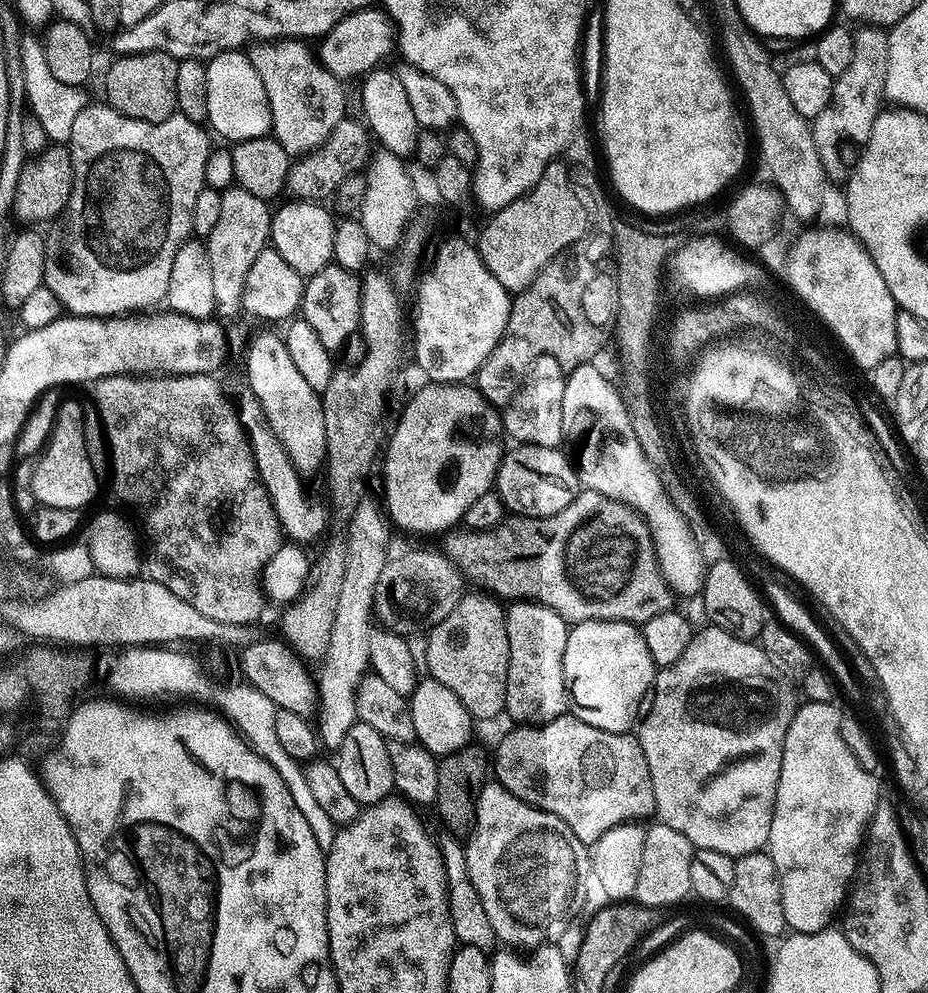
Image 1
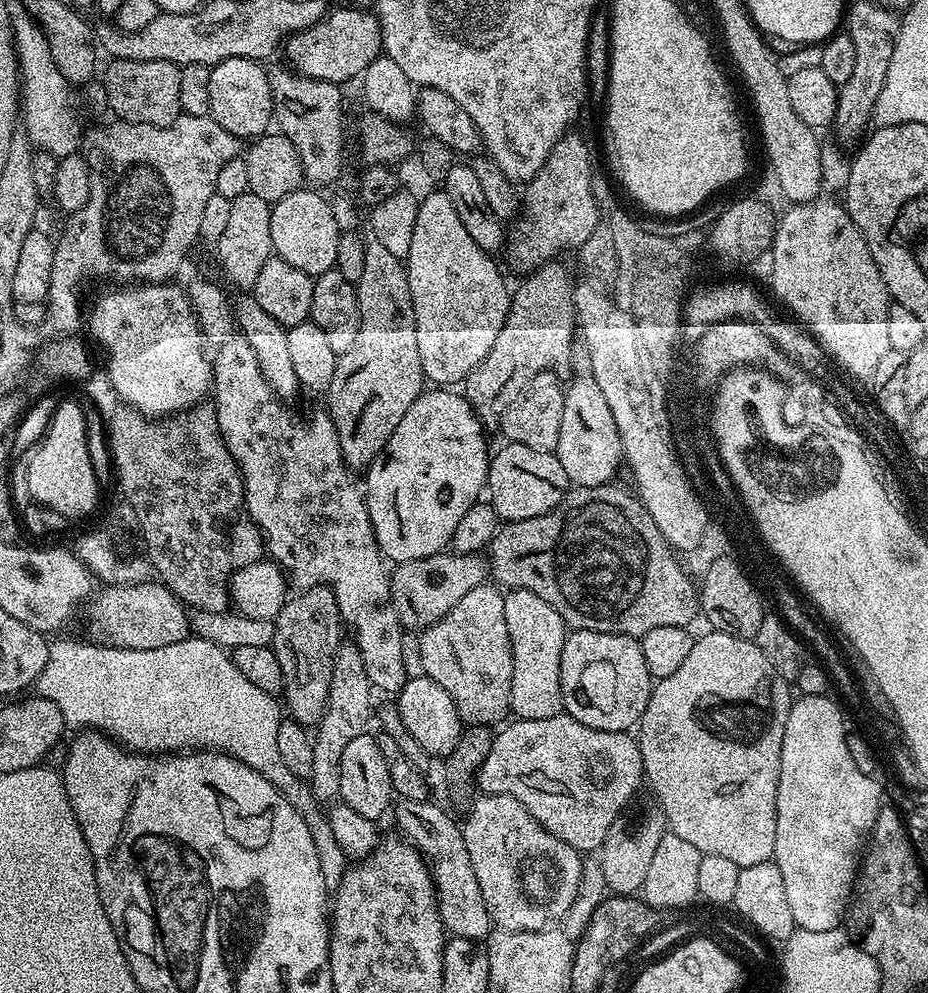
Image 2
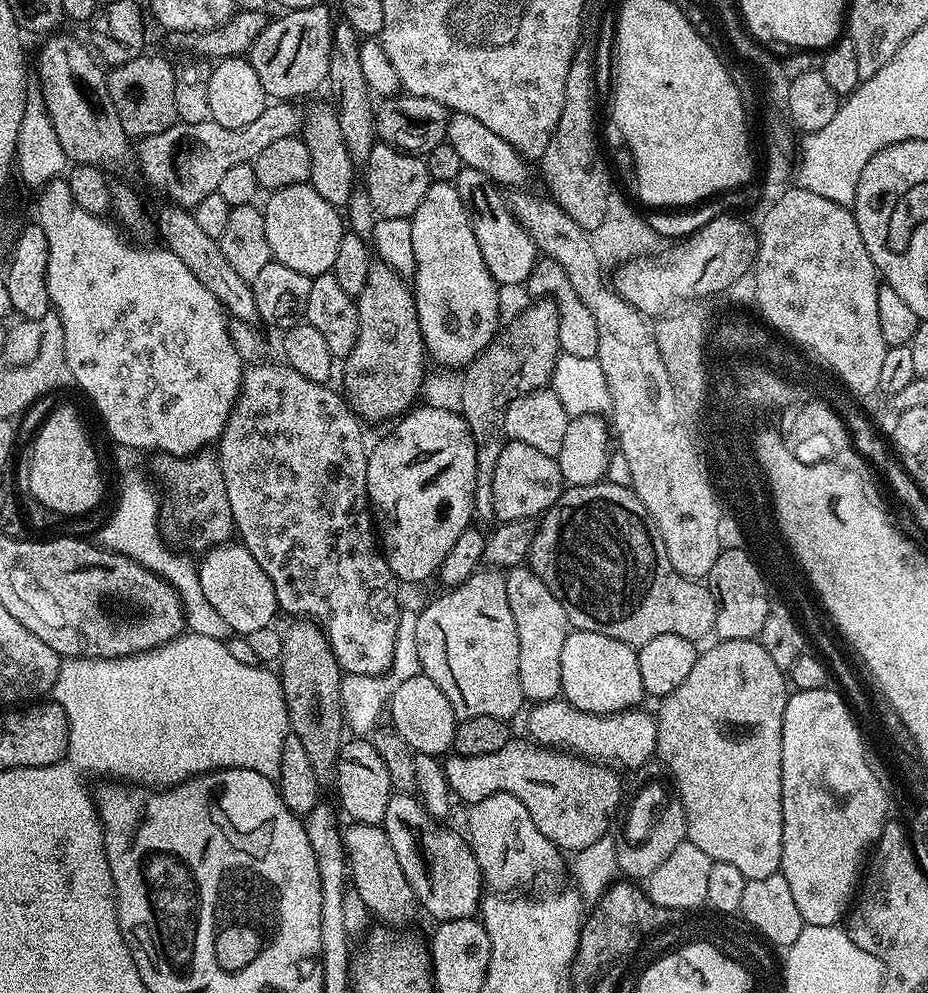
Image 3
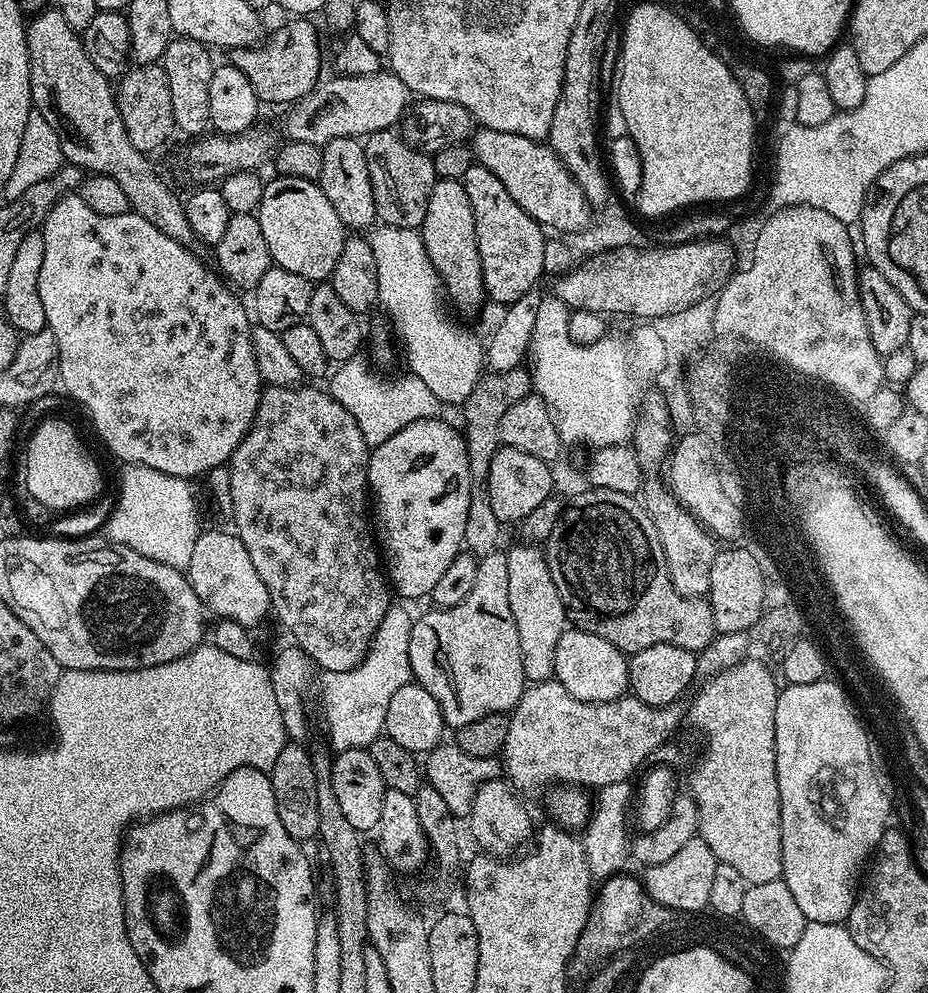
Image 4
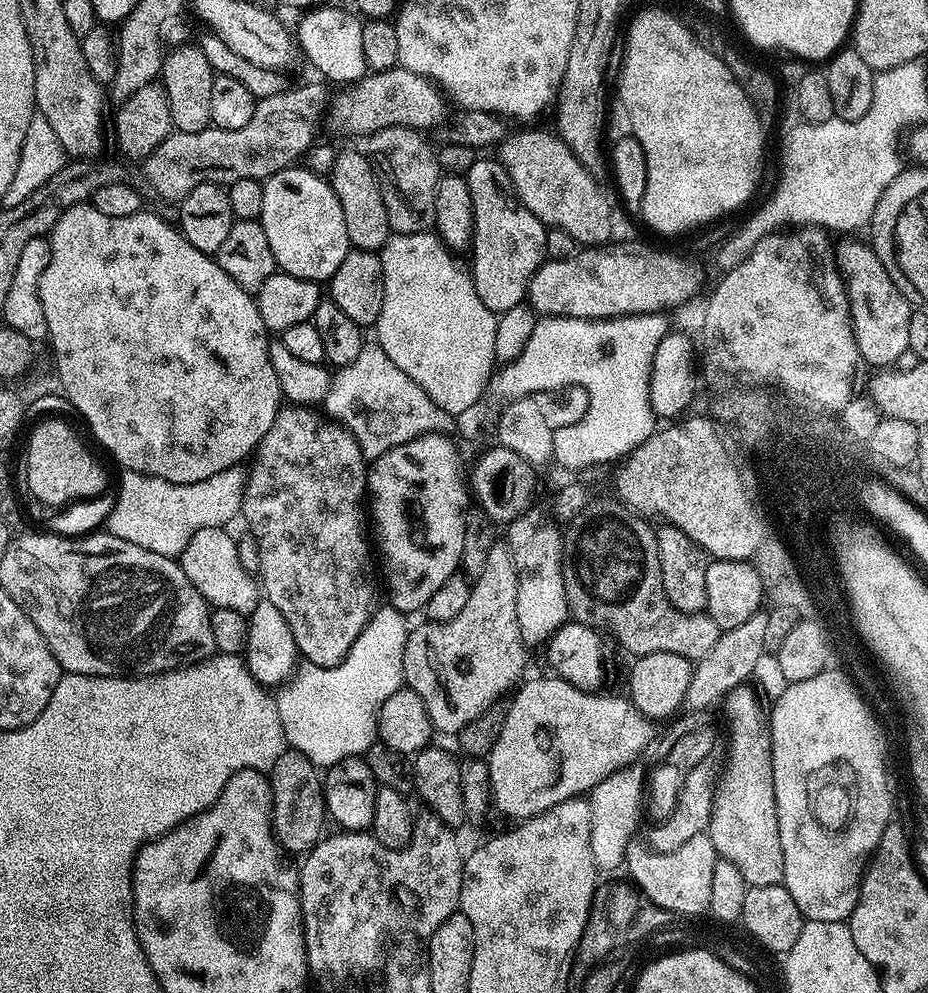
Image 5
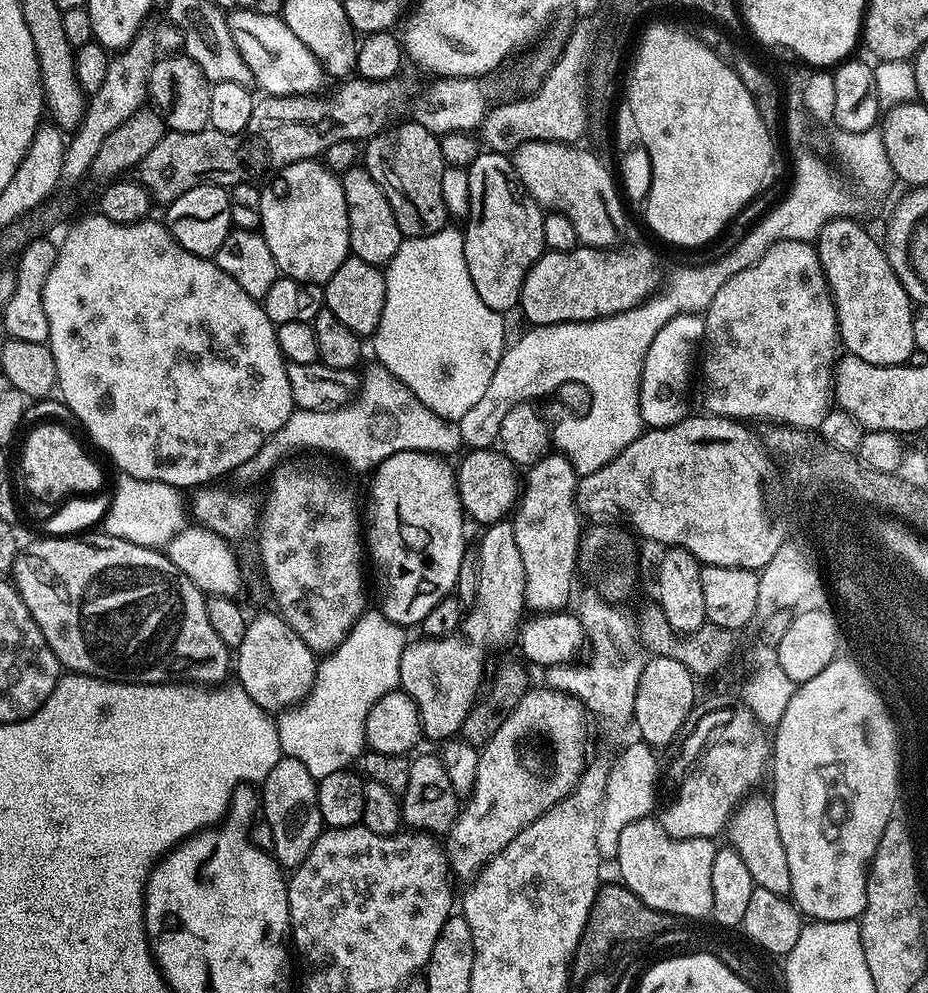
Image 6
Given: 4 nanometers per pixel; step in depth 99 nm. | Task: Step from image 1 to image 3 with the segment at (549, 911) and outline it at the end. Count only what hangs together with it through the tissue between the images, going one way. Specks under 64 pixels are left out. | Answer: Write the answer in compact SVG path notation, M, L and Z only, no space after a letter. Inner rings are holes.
M505 792L482 798L482 802L471 805L468 816L467 842L480 867L480 875L489 889L500 894L512 894L515 888L531 882L540 876L562 853L549 842L546 834L534 826L530 810ZM492 887L492 888L491 888Z

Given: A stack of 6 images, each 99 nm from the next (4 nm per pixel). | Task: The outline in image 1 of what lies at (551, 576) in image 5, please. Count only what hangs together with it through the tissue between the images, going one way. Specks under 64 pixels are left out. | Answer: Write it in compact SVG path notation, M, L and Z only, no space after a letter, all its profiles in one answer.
M521 600L507 605L506 638L510 638L510 666L506 674L506 702L504 712L516 719L520 726L543 726L554 718L565 715L570 708L568 687L564 681L564 655L566 654L566 638L569 623L554 610L531 600Z

